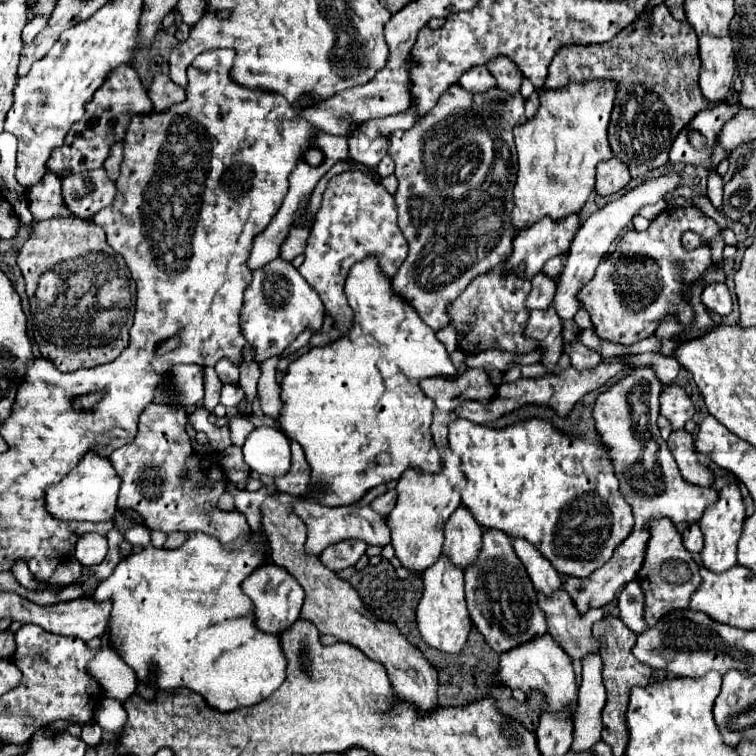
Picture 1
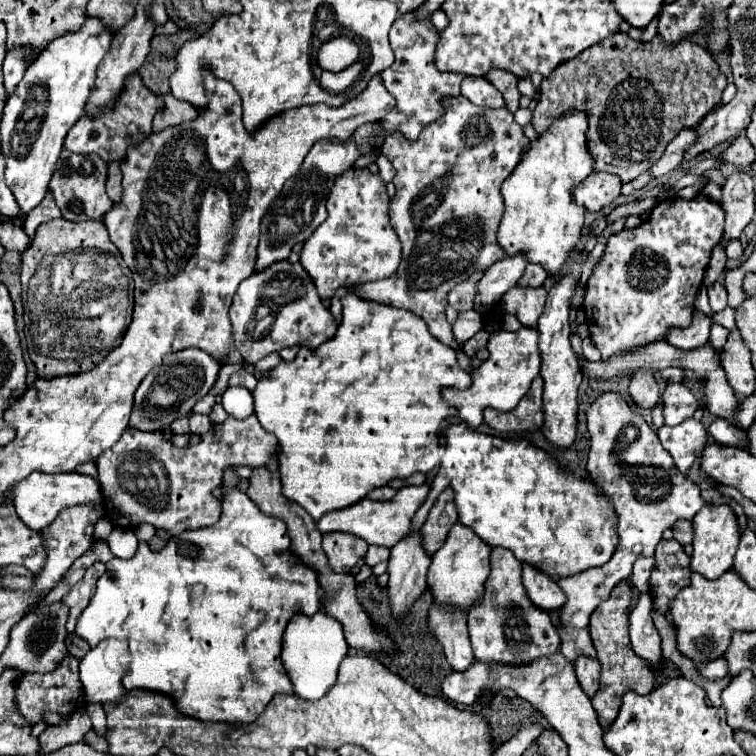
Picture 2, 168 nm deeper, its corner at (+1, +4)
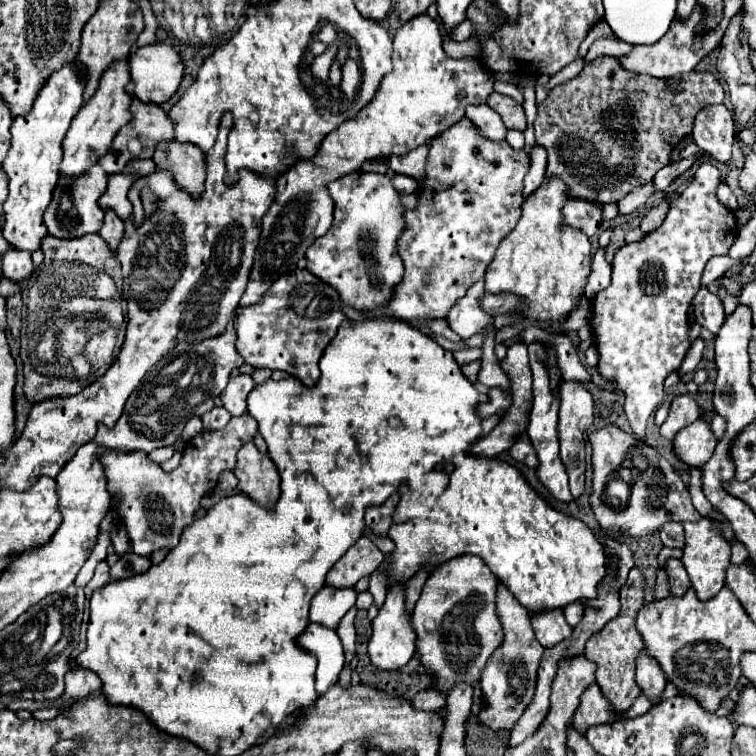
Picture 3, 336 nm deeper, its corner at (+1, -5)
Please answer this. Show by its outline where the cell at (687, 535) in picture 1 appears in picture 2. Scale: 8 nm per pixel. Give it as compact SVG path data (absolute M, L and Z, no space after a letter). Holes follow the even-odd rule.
M678 521L672 529L674 529L674 539L676 539L680 545L692 545L692 539L694 539L692 521Z

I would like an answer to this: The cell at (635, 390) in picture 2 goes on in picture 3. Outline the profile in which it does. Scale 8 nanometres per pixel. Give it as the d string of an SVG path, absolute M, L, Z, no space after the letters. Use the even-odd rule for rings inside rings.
M702 162L694 174L692 184L682 192L680 198L672 202L670 212L666 214L662 226L646 234L640 242L626 244L616 252L612 262L610 286L594 296L594 312L592 312L590 326L594 330L598 352L600 352L598 370L606 380L616 382L624 390L626 394L624 412L640 444L644 442L646 436L646 420L658 410L658 406L664 400L662 388L666 376L680 368L690 348L688 308L694 294L700 288L704 266L712 256L728 254L738 234L734 212L728 210L716 196L718 184L720 184L720 170L710 162Z

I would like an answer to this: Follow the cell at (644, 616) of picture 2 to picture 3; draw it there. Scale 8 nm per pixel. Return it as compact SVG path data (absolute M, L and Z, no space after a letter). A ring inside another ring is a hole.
M644 650L640 652L640 658L638 658L636 682L642 690L642 694L652 702L652 706L662 702L662 692L666 688L666 678L662 676L662 668L658 666L658 662L654 662L654 658L646 656Z

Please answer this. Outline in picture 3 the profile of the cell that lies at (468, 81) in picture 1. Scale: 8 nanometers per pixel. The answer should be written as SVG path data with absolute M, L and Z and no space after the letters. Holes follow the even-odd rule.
M486 104L482 106L468 106L466 108L466 118L474 124L474 128L486 136L490 142L502 142L506 138L506 126L502 124L502 118L490 110Z

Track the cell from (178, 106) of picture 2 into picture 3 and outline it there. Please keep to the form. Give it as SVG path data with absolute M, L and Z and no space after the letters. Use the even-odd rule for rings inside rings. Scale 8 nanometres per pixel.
M162 142L156 146L154 158L158 168L166 168L174 174L176 184L192 198L200 198L206 180L204 156L196 146L184 146L180 142Z

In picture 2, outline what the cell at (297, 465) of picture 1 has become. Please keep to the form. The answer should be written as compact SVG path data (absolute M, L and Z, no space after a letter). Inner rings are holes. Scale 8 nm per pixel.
M256 415L248 419L228 417L222 425L212 425L206 433L206 439L200 445L190 445L188 449L176 449L170 439L166 439L164 431L142 431L142 429L126 429L122 439L108 451L104 451L96 459L104 505L108 519L118 527L138 527L142 523L150 523L156 529L166 529L170 535L180 535L188 529L198 529L206 525L216 525L222 515L222 503L212 495L216 487L222 485L222 473L230 465L248 465L248 467L266 467L270 459L280 455L278 441L262 429Z

